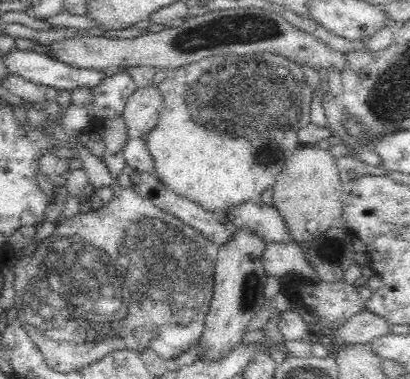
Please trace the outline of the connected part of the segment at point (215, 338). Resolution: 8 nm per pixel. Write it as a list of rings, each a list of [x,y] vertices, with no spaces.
[[[238,229],[229,241],[218,246],[212,303],[206,313],[203,333],[196,342],[203,348],[199,359],[218,360],[220,357],[225,357],[235,345],[242,343],[241,340],[248,331],[248,323],[264,305],[267,275],[262,255],[265,243],[252,231]]]

